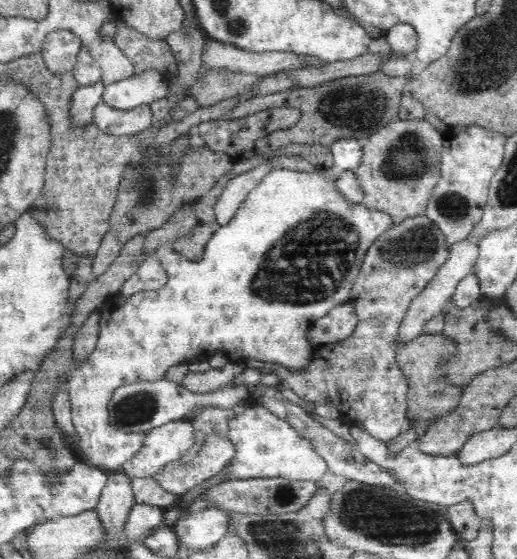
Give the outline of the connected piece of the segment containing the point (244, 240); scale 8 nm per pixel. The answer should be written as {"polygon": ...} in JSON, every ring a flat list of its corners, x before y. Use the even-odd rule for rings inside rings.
{"polygon":[[302,167,297,169,271,169,260,179,260,183,249,191,246,199,242,201,241,207,238,209,236,216,228,224,220,226,214,235,210,237,206,244,206,249,199,261,192,261,182,257,179,253,173,250,172,243,160,245,154,253,154,257,160,260,160,263,166,268,168,274,168,281,164,287,156,290,138,291,124,297,121,292,116,295,109,296,105,300,102,314,102,328,100,329,98,341,96,343,96,350,84,360,84,363,73,365,70,377,66,380,68,386,68,394,70,394,70,403,73,409,73,424,75,434,77,435,77,453,82,453,79,461,91,463,100,469,108,471,109,475,120,472,122,465,132,459,140,447,144,445,144,439,148,432,136,432,127,434,116,429,109,422,108,403,113,396,114,391,122,385,137,382,138,380,156,381,164,379,164,375,172,365,188,363,189,361,196,361,199,359,208,359,210,356,218,353,225,356,234,362,257,360,266,362,268,364,278,364,288,368,288,370,303,370,306,365,312,365,314,359,314,347,308,343,305,338,305,333,311,328,317,319,328,315,330,310,336,306,348,303,351,291,360,275,360,267,366,255,366,251,370,246,382,235,393,227,393,222,390,215,385,211,371,210,364,205,364,202,356,204,349,202,346,198,342,197,336,182,323,177,320,173,305,171]]}

